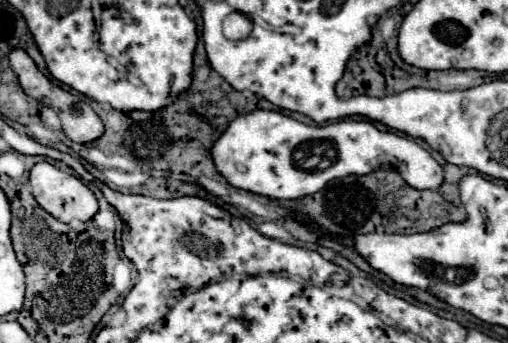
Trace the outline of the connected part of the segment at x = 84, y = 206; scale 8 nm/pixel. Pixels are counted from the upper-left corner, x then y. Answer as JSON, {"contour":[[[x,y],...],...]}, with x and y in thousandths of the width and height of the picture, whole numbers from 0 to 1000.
{"contour":[[[94,469],[71,475],[59,493],[59,539],[63,539],[63,569],[75,586],[75,598],[94,615],[102,633],[118,638],[122,650],[138,650],[146,638],[154,644],[173,644],[185,633],[185,621],[193,615],[193,586],[185,574],[185,563],[146,510],[118,499],[114,487],[106,487]]]}

